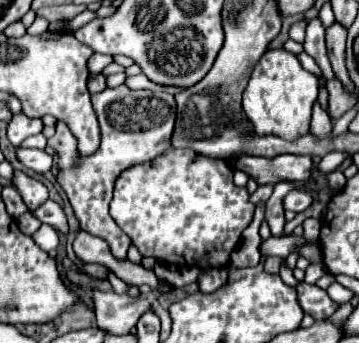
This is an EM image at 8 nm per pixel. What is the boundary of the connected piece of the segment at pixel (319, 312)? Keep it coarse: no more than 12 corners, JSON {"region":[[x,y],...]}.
{"region":[[298,283],[298,301],[314,319],[328,319],[340,305],[316,285]]}

